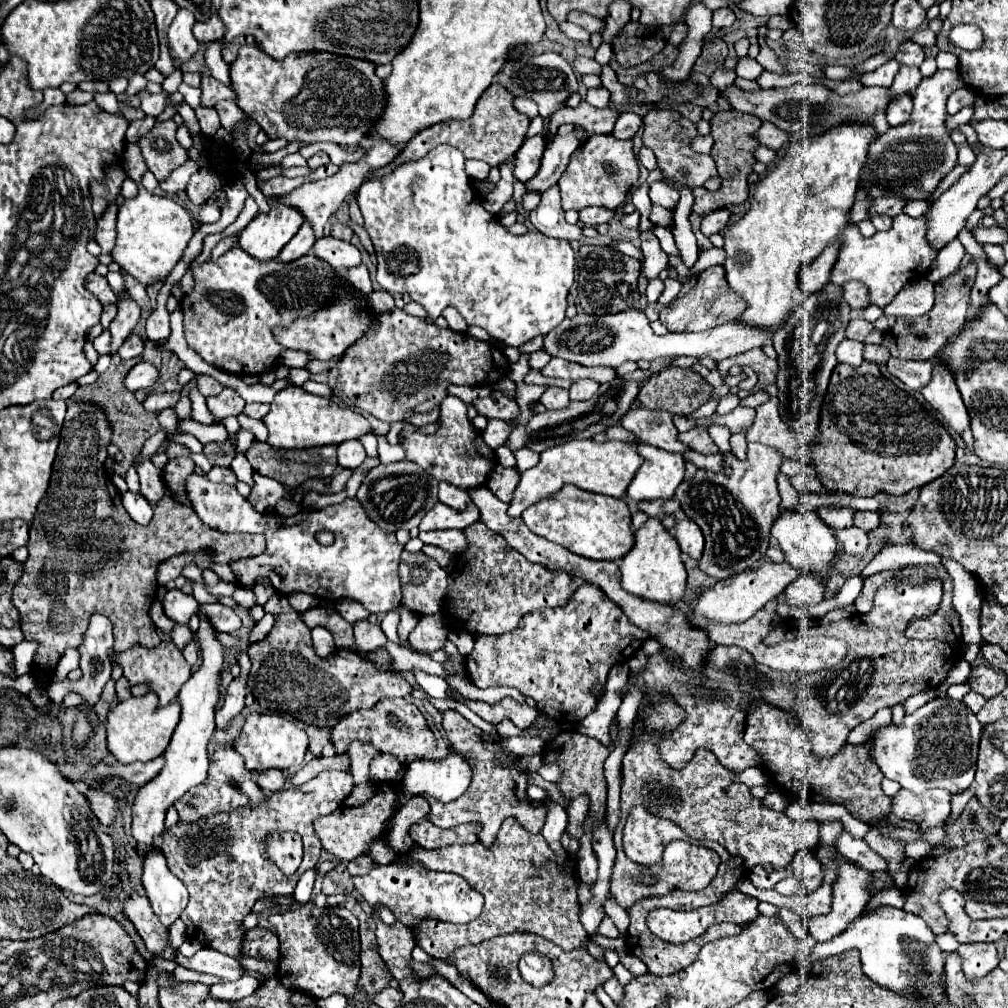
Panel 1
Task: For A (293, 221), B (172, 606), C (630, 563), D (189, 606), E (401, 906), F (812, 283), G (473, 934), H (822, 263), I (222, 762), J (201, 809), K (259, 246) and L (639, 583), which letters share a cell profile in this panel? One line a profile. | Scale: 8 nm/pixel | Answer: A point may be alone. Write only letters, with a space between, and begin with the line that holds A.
A K
B D
C L
E
F H
G
I J

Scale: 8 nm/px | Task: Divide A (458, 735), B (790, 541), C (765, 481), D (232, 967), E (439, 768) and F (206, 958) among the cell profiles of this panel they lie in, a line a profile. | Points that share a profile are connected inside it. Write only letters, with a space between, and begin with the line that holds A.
A
B
C
D F
E

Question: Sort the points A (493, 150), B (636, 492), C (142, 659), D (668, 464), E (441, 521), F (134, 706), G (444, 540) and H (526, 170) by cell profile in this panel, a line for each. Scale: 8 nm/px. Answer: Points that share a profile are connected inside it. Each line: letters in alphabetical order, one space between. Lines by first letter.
A
B D
C
E
F
G
H

